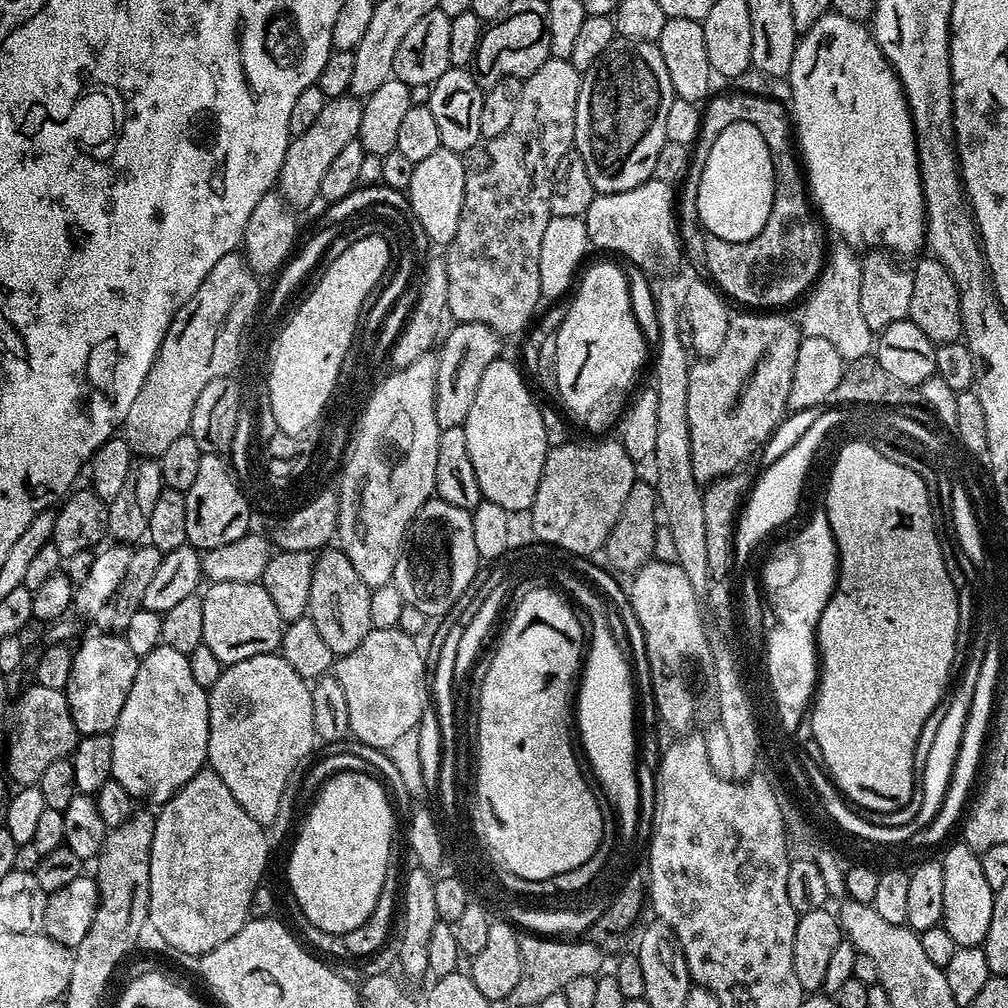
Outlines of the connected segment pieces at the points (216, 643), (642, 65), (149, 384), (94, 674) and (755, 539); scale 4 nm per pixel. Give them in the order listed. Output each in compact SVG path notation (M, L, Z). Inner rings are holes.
M218 582L208 584L202 595L202 638L204 644L210 646L211 652L218 657L218 662L225 666L234 662L246 662L246 658L279 649L286 622L278 614L263 584Z
M617 38L610 46L596 59L594 66L584 71L580 78L580 89L578 90L578 106L576 107L576 142L574 151L580 155L582 162L586 162L586 174L590 174L590 182L595 186L597 193L618 194L626 190L634 190L634 186L642 186L647 180L653 179L652 171L654 162L658 162L658 150L666 140L666 114L670 110L670 102L674 99L670 74L666 74L666 62L662 62L659 43L634 42Z
M239 251L231 252L226 254L226 258L218 258L218 262L214 262L210 274L202 278L202 286L194 290L190 302L186 302L186 306L182 306L182 310L174 314L166 330L166 338L162 338L162 346L154 358L154 366L150 366L150 374L146 374L146 382L142 382L142 390L138 390L134 402L130 402L130 410L122 425L123 438L137 457L142 458L142 450L146 450L146 458L156 458L156 444L164 444L166 412L189 412L192 416L194 405L208 380L232 368L234 358L237 357L238 330L242 330L250 310L253 309L252 297L261 295L259 283L261 281L243 255Z
M85 635L75 645L66 689L70 718L74 718L80 736L111 733L118 722L118 714L122 714L122 706L126 706L126 694L130 694L130 686L134 686L134 674L138 674L140 665L140 657L126 646L123 635L95 635Z
M825 412L819 413L817 419L801 434L800 438L761 474L757 483L756 481L753 483L749 491L747 502L744 508L741 509L741 513L737 519L735 538L736 554L734 557L737 565L744 563L751 554L754 546L766 539L772 531L778 529L795 514L800 504L802 490L810 472L812 462L818 450L821 450L823 447L824 435L826 435L826 430L828 430L832 424L834 424L834 422L830 420L830 416L827 416Z

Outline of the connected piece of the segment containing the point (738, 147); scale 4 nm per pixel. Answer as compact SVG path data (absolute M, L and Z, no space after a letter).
M734 122L722 130L710 154L702 159L705 169L698 184L697 214L705 233L731 244L741 244L757 236L762 226L766 226L774 202L774 167L761 131L750 122Z

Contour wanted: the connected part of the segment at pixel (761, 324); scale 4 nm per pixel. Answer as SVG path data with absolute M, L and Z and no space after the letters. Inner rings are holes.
M748 314L732 316L730 330L722 350L707 358L700 358L689 370L687 387L687 421L690 434L690 462L700 486L713 480L739 473L740 468L764 443L768 435L779 426L776 416L732 416L752 371L759 364L777 364L784 370L791 369L792 357L801 342L802 333L795 319L787 320L780 314Z

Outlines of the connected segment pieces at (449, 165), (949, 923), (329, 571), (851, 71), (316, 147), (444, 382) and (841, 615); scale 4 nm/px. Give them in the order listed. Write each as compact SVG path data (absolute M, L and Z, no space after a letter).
M448 148L434 150L414 166L414 175L406 197L422 224L422 230L434 245L447 246L458 231L458 218L462 218L462 198L466 194L468 172L464 168L465 157Z
M963 842L949 843L940 860L942 866L942 926L957 948L978 948L983 945L990 930L990 918L994 910L994 889L986 882L982 862L975 850Z
M329 546L316 556L316 573L310 590L310 602L306 615L318 626L318 634L330 646L333 657L350 654L362 643L362 638L372 631L370 622L370 598L372 589L358 578L358 570L350 563L350 558L338 546Z
M835 10L829 11L827 15L818 18L818 22L810 26L808 32L803 33L797 39L794 62L788 71L786 83L792 87L790 116L794 121L794 136L798 141L798 152L802 157L803 167L806 169L806 184L810 189L811 199L814 201L823 223L827 227L829 224L840 235L837 237L855 250L881 248L895 254L897 257L912 255L912 257L915 257L917 255L915 252L919 248L923 249L926 244L924 238L924 191L920 181L920 163L916 153L916 131L912 125L908 100L904 97L904 88L900 85L900 80L896 76L892 64L884 57L882 50L877 46L876 39L872 37L871 31L861 21L846 18Z
M349 94L328 101L327 106L318 114L314 126L301 136L293 136L282 162L278 191L293 209L301 210L307 204L317 203L322 186L322 178L330 162L346 147L346 142L357 139L362 126L362 104L357 97Z
M457 323L452 327L447 329L436 356L438 376L434 414L440 428L463 425L464 419L470 414L470 406L474 406L474 394L478 394L478 382L482 382L486 366L490 366L490 362L494 362L501 355L501 337L494 330L490 330L490 326Z
M850 442L848 444L848 452L839 452L839 466L831 466L830 474L832 477L828 480L828 505L826 511L828 514L828 524L832 528L832 537L836 539L836 554L838 557L838 571L836 573L836 586L832 589L832 597L826 602L826 610L822 610L822 618L816 623L816 643L818 645L818 687L815 689L814 703L810 708L810 722L812 718L812 736L816 739L816 744L820 747L820 756L823 767L826 769L828 776L831 777L832 783L836 785L841 793L851 801L857 809L867 810L869 812L893 812L902 806L906 806L906 802L910 802L914 798L914 789L917 787L918 778L914 774L914 750L918 746L918 734L922 734L922 726L926 726L926 718L930 718L930 713L934 711L934 706L938 706L940 700L945 699L946 693L950 688L950 681L954 676L954 668L952 672L952 663L957 663L958 652L956 656L956 635L962 631L962 625L959 622L959 591L954 586L954 582L950 578L950 574L946 570L946 562L942 554L942 546L938 542L938 525L932 517L933 497L928 495L928 487L926 482L922 482L922 478L918 478L918 474L914 474L914 470L906 470L906 466L898 466L898 462L890 462L890 458L886 458L877 454L872 450L862 450L859 444Z

